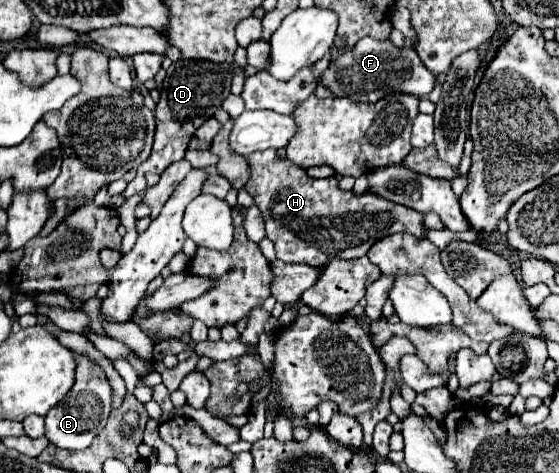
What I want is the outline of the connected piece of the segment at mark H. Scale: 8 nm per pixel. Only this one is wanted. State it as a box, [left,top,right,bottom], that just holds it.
[246,149,424,267]

